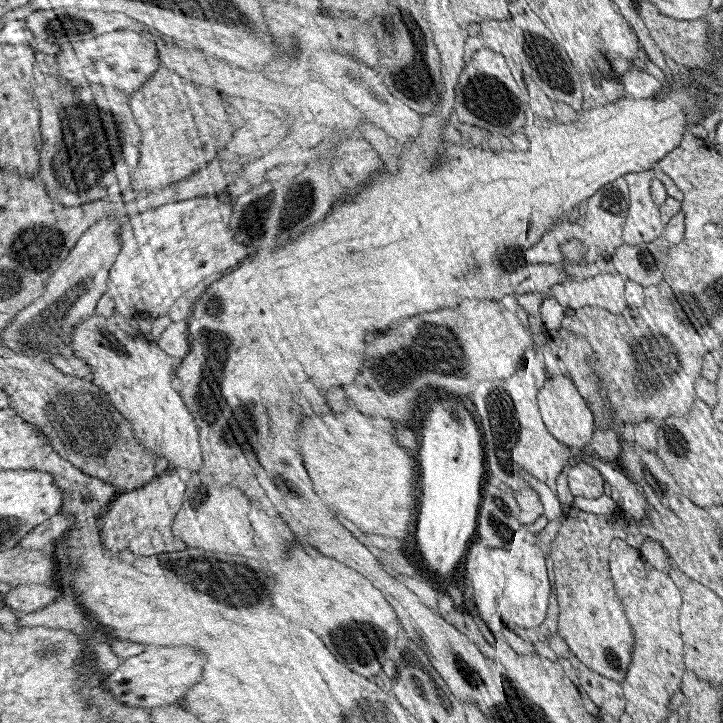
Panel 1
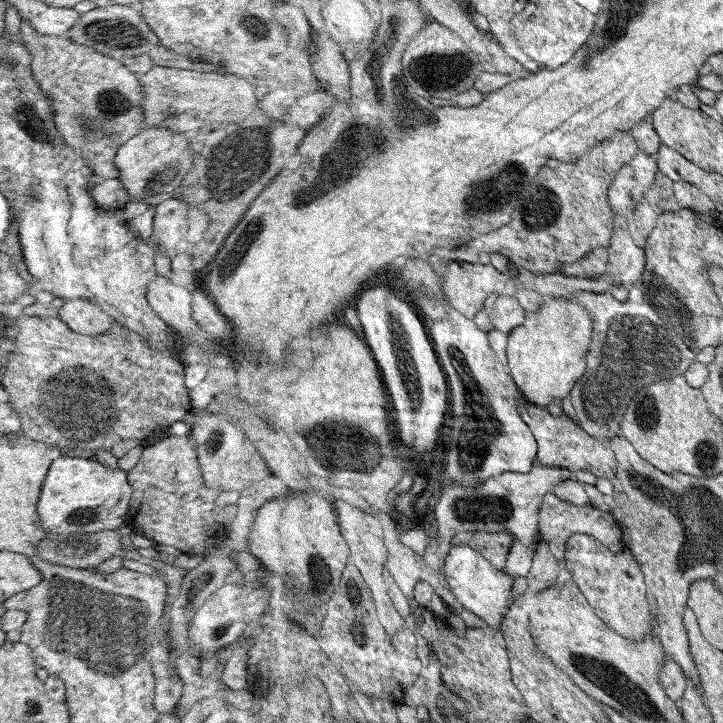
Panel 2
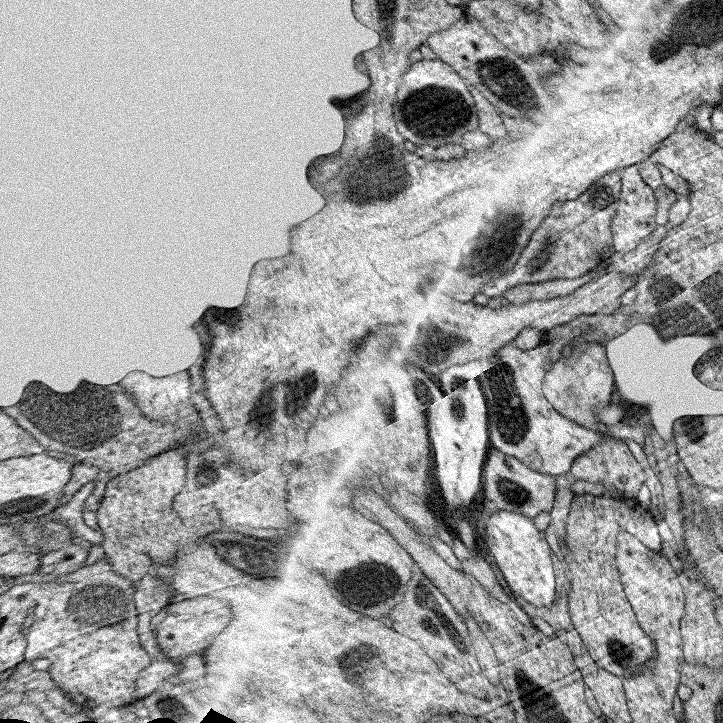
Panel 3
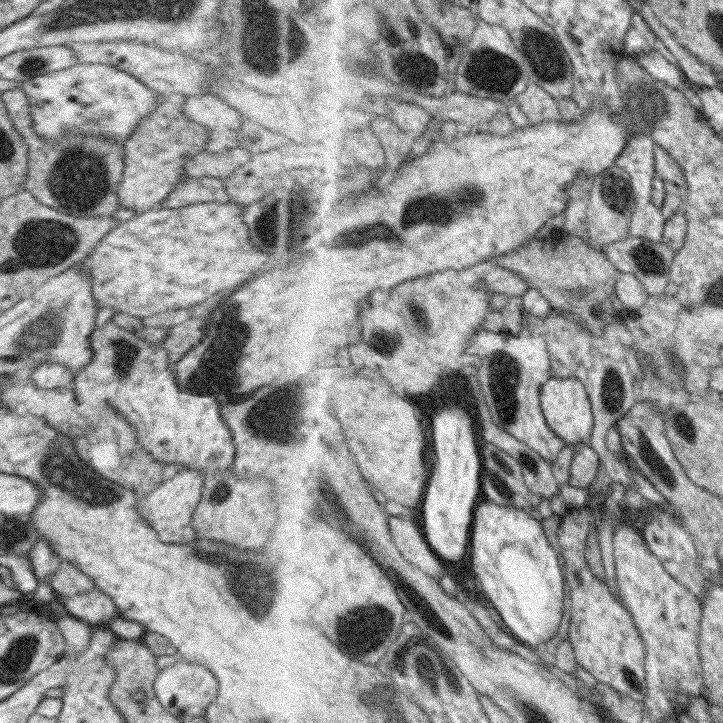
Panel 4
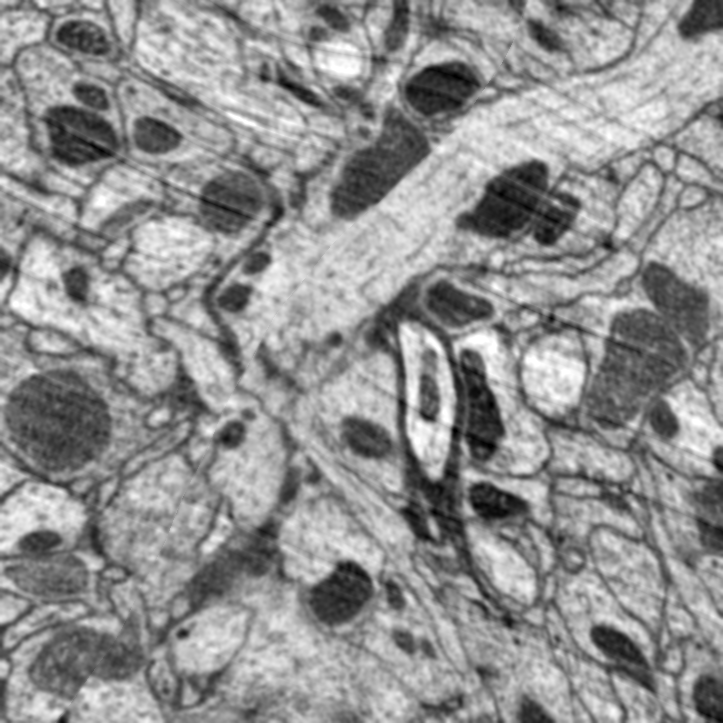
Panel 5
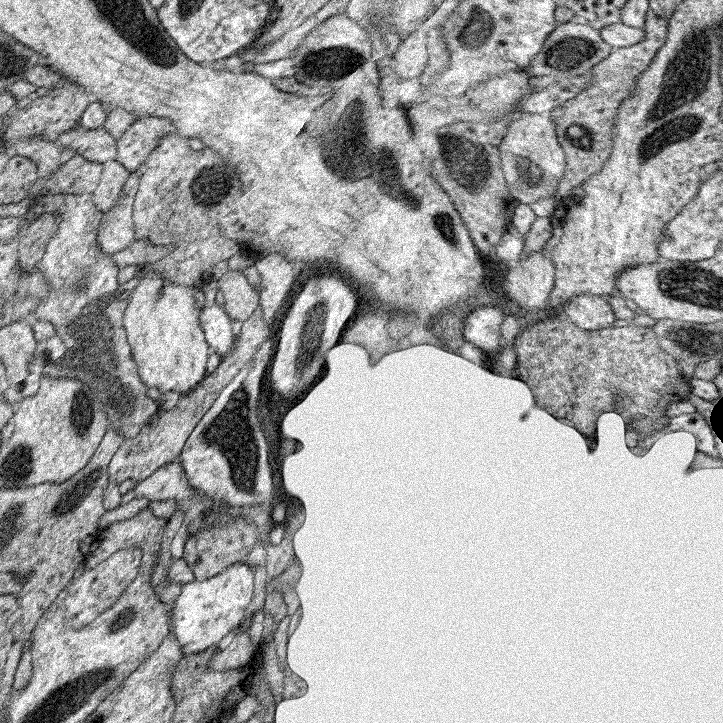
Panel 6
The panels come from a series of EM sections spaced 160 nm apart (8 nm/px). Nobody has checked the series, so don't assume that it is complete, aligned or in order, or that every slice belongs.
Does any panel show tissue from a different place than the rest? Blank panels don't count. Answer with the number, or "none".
none

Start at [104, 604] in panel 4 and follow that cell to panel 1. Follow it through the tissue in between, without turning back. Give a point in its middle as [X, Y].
[27, 598]

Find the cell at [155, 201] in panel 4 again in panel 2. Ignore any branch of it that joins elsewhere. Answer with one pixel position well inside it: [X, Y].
[183, 101]

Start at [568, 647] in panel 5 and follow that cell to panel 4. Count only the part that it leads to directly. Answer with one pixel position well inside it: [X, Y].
[628, 710]

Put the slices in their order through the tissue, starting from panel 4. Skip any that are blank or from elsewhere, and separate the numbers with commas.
4, 1, 3, 5, 2, 6

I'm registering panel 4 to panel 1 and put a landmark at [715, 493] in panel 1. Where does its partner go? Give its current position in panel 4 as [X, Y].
[709, 469]

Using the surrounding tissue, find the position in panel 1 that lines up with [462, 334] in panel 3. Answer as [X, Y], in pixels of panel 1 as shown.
[484, 336]

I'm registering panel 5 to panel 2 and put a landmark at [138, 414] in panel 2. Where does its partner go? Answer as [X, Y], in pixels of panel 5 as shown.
[120, 425]

